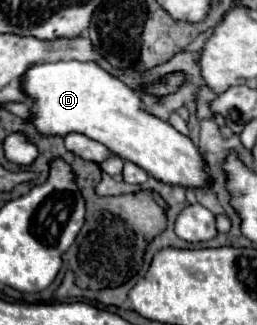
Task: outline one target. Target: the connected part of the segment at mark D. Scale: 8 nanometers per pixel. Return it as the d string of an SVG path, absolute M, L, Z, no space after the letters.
M78 60L38 64L24 74L22 86L32 98L32 110L36 114L32 122L38 132L60 136L80 132L108 146L112 154L138 164L164 184L192 190L212 188L212 176L206 172L208 164L192 140L168 122L142 110L138 94L98 64Z

